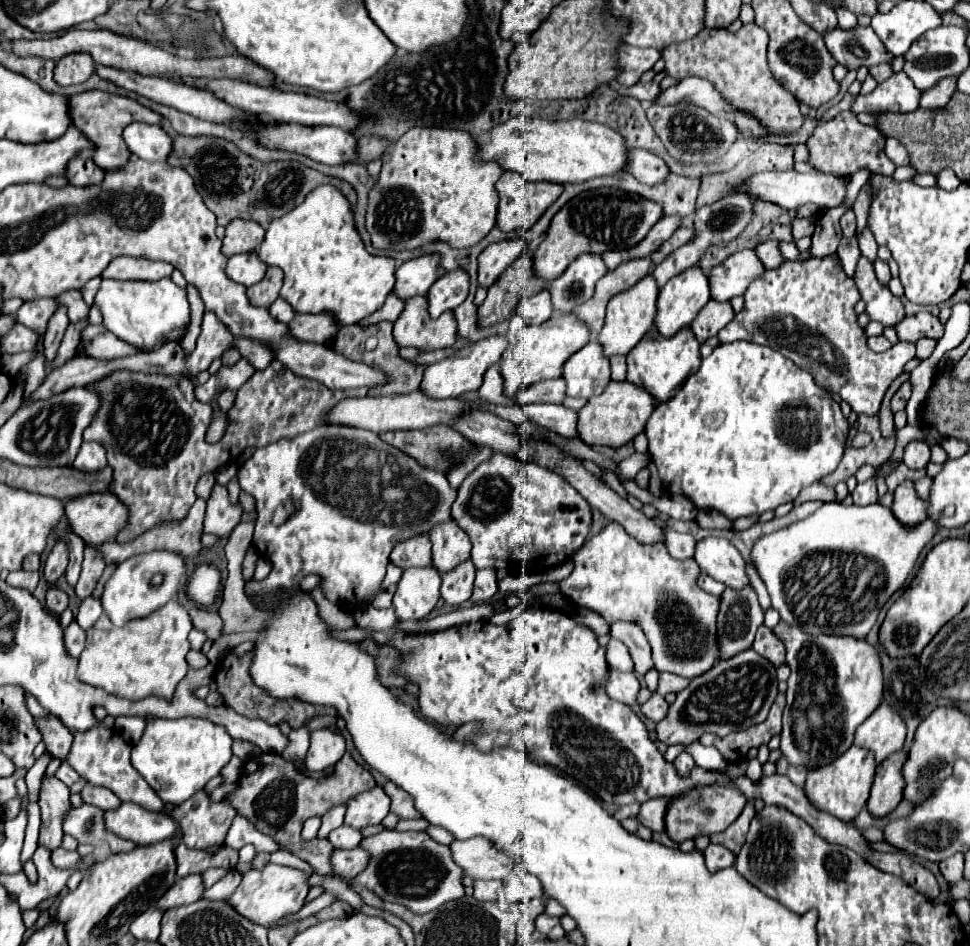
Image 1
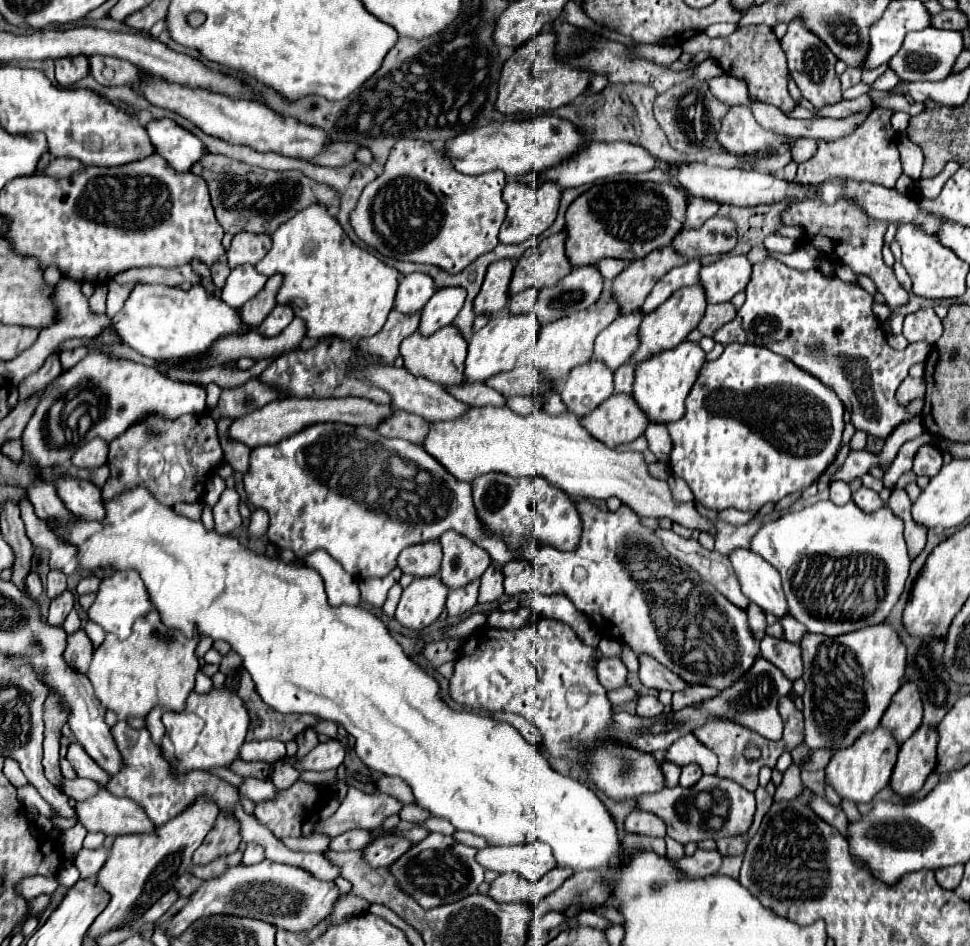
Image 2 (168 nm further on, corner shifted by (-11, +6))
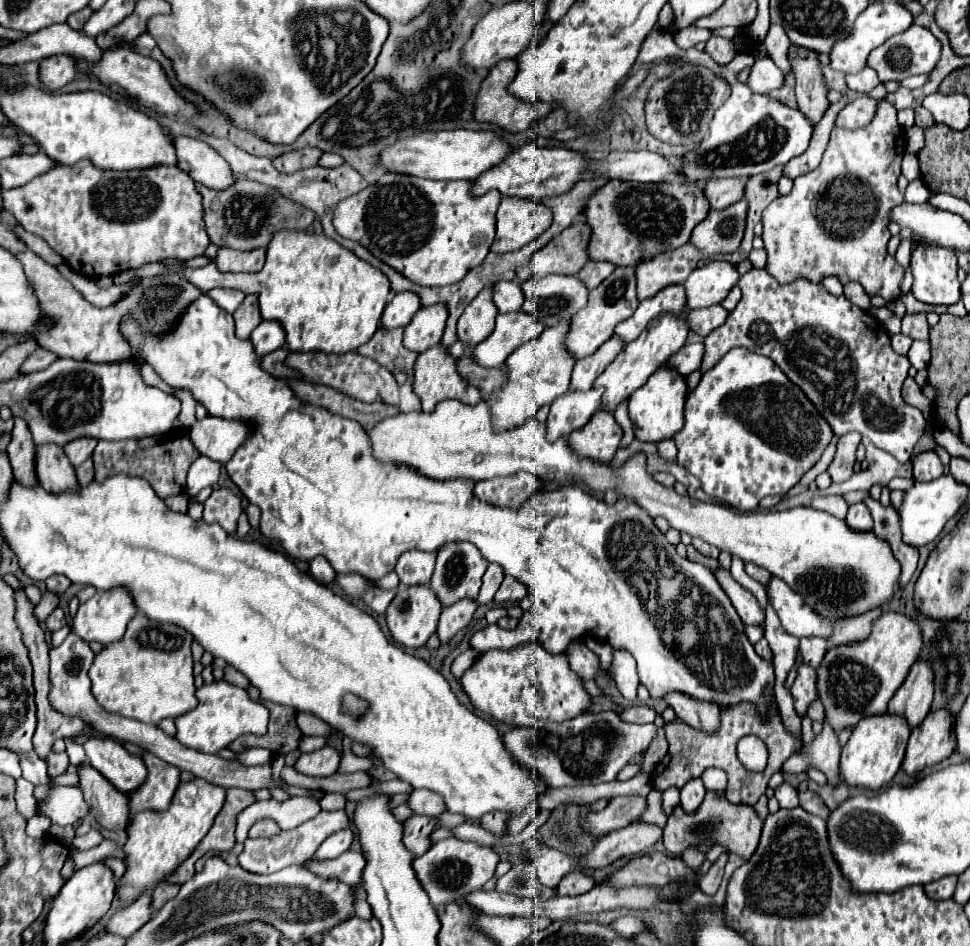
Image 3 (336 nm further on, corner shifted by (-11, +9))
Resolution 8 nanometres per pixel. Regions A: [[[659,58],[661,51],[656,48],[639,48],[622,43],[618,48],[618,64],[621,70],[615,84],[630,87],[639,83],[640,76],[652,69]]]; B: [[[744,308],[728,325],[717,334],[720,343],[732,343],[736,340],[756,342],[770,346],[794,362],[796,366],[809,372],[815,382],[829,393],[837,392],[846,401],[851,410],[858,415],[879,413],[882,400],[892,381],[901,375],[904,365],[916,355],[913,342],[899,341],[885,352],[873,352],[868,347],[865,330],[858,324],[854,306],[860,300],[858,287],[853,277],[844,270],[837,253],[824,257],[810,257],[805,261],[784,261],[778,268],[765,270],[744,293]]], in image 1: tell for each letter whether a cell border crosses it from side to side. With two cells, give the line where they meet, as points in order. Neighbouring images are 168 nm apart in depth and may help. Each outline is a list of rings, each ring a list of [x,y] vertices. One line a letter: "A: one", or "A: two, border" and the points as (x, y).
A: one
B: one

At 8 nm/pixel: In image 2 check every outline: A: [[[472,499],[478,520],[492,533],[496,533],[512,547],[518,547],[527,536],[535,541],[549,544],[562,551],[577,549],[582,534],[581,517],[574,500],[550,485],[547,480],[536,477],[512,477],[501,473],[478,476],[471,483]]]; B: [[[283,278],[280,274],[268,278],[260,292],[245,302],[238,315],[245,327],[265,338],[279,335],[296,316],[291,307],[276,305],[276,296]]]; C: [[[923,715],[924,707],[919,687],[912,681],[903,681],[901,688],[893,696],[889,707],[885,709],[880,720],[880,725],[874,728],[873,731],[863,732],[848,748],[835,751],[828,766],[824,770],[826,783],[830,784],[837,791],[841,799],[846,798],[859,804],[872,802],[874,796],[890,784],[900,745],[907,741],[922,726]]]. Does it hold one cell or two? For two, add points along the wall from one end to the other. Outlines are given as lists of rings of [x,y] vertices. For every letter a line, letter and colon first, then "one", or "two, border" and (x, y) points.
A: one
B: two, border (275, 304), (265, 317), (256, 330)
C: two, border (879, 725), (889, 730), (899, 745)

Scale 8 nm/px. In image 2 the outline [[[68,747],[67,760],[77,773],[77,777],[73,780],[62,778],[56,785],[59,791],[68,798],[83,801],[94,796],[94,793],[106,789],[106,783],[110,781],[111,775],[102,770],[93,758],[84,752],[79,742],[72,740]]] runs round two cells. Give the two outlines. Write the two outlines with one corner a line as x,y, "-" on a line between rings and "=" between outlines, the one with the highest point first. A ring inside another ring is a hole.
72,740
68,747
67,760
71,763
73,771
77,773
77,777
93,780
100,788
106,789
106,783
110,781
111,775
102,770
93,758
84,752
79,742
=
76,777
73,780
62,778
56,787
59,791
63,792
64,796
76,801
86,800
91,796
94,796
94,793
102,791
102,788
93,782
93,780
79,777

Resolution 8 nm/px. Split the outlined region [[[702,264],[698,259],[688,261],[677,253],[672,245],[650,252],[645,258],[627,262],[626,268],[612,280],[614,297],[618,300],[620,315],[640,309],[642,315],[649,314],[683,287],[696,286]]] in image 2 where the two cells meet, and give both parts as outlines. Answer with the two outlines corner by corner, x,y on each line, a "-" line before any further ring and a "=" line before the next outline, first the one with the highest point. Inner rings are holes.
672,245
650,252
645,258
627,262
626,268
611,282
620,315
641,309
658,280
685,263
688,259
677,253
=
698,259
688,261
685,265
677,266
671,271
662,276
654,285
647,299
641,305
640,312
642,315
649,314
658,308
661,304
683,287
696,286
699,282
699,272
701,271
702,264

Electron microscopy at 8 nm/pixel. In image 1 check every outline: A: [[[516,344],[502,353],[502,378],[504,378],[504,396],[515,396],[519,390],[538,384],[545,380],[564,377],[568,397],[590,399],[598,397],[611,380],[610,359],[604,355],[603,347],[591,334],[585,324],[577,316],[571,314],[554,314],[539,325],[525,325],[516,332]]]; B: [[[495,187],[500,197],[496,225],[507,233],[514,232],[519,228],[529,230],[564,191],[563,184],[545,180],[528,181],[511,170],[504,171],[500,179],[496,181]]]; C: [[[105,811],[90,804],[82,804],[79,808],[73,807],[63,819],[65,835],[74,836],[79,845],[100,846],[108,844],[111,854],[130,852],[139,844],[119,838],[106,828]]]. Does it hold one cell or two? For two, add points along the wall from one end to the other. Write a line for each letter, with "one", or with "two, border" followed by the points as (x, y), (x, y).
A: two, border (591, 339), (563, 364), (562, 376)
B: one
C: one

